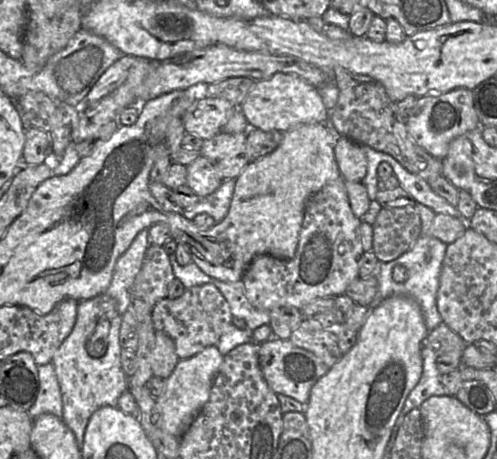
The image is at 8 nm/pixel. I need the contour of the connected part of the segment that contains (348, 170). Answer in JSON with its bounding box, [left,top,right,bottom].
[335,136,367,182]

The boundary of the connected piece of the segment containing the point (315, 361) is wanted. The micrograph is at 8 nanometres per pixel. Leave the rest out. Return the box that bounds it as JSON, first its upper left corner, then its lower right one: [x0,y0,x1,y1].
[258,337,330,404]

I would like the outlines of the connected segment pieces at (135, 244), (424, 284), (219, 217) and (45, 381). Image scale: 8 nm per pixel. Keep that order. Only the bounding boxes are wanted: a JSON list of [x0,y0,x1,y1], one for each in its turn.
[[105,228,150,315],[368,202,448,331],[183,179,235,224],[28,362,63,420]]

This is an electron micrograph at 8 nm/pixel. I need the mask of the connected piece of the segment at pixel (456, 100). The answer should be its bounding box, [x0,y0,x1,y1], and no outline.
[406,88,481,160]

